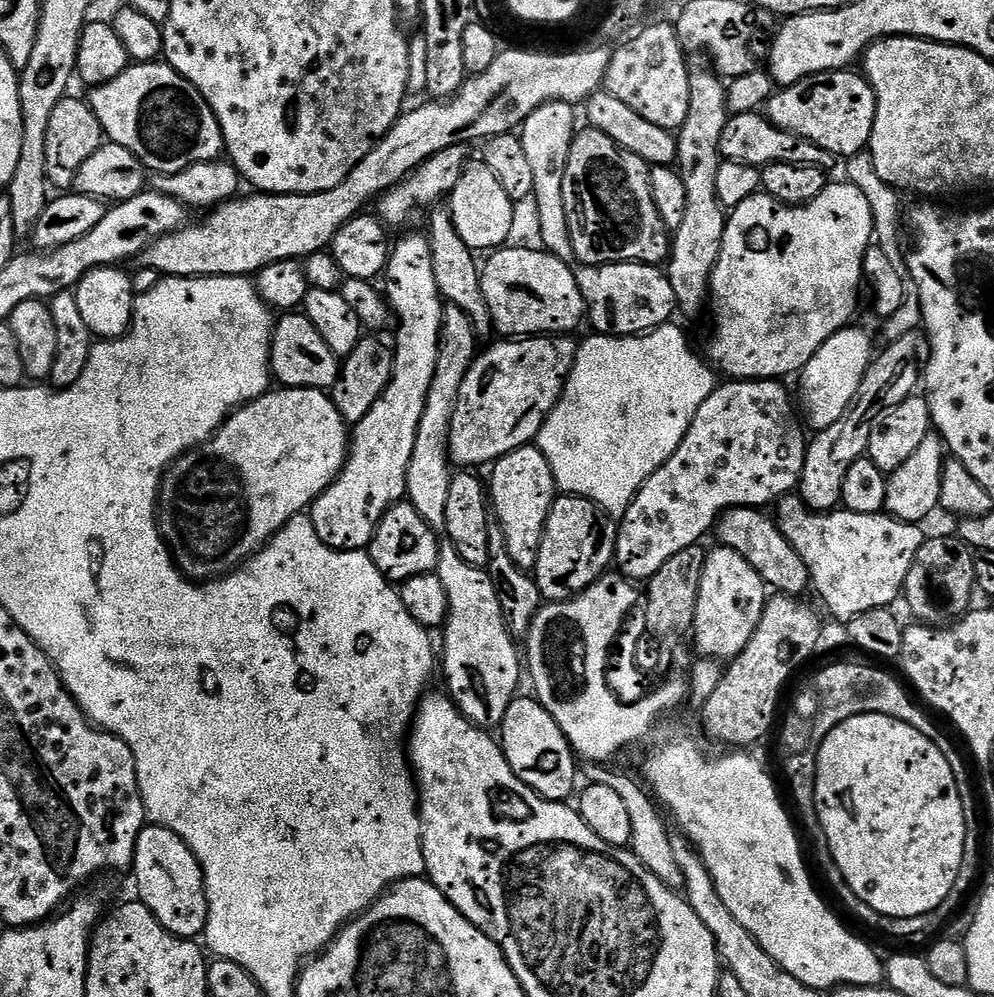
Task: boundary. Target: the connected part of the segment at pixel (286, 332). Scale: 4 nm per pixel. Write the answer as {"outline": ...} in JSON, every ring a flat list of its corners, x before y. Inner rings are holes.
{"outline":[[284,314,281,316,284,317,281,320,279,317,275,321,270,341,270,367,273,377,277,381,281,380,281,385,284,388,319,388,321,390,330,390,340,377,341,357,337,356,334,350,330,350,326,338,322,338,322,334,318,334,314,322,310,322,308,316,303,314]]}

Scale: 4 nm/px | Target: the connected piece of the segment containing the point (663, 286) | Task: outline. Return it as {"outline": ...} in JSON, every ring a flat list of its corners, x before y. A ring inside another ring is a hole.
{"outline":[[608,263,581,265,576,271,576,281,582,290,586,316,599,335,632,336,643,335,648,331,669,323,677,311,676,295,667,273,659,266,644,263]]}

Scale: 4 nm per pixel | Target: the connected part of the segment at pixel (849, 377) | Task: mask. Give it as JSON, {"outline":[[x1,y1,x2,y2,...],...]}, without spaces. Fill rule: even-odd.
{"outline":[[846,327,829,338,816,351,814,358,806,362,804,371,799,373,801,400,799,403,802,405,802,416,813,433,826,430,826,426,834,426,834,422,838,422,838,418,846,414,846,410,858,394,858,386,862,386,866,370,872,365,874,359,872,340,862,329,856,327]]}

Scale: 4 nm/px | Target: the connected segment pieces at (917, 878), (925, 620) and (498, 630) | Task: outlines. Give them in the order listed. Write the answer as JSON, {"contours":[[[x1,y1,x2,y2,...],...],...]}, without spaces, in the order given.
{"contours":[[[862,714,854,718,846,718,830,734,826,734,824,740,819,741,818,750,815,749,816,758,816,813,818,814,819,831,824,831,824,840,828,843,828,848,832,851,832,860,836,863,836,868,840,871,842,879,848,883,848,888,853,892,857,901,866,902,878,914,898,918,899,920,909,920,918,918,922,914,930,914,954,890,954,882,960,873,960,867,964,861,964,847,966,846,966,834,968,833,968,823,966,814,962,806,962,797,958,794,958,782,954,778,954,770,950,770,950,762,946,762,946,754,938,750,926,734,914,730,901,720,895,720,893,716,883,716,882,714]],[[952,536,925,539,904,583,903,603,908,603,909,610,916,615,913,617,929,628,949,627,973,607,972,592,977,591,974,570,976,552,963,540]],[[446,538,440,540,440,557,436,563,435,575,440,577,448,599,448,615,442,628,442,672,444,668,444,676,448,679,447,695,452,697,456,707,471,724,485,730,499,729,502,718,506,718,510,702,518,695,516,687,520,684,520,672,522,676,522,656,516,653,517,641,508,627,506,613,502,606,498,606,498,590,494,590,494,582,487,571,466,563]]]}

